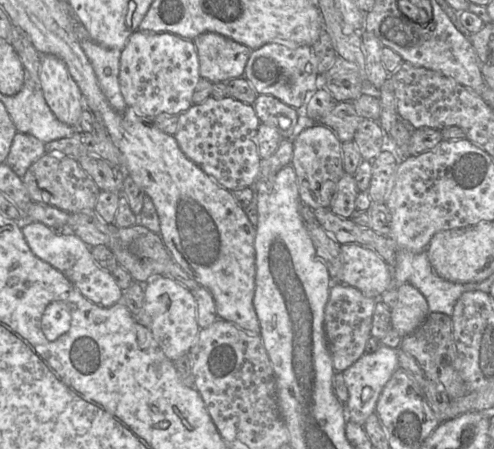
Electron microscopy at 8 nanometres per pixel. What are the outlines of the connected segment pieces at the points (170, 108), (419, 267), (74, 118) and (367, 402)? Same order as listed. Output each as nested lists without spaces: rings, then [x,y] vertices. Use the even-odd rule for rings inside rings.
[[[134,32],[121,50],[119,84],[126,105],[139,115],[179,115],[192,105],[200,76],[193,40],[169,32]]]
[[[398,249],[392,268],[394,284],[409,283],[425,297],[429,311],[452,316],[453,308],[463,292],[478,288],[474,283],[455,283],[438,276],[424,251],[413,253]]]
[[[42,55],[39,81],[44,99],[56,118],[69,126],[78,127],[84,96],[66,64],[54,55]]]
[[[380,345],[375,352],[364,353],[354,364],[342,371],[348,390],[348,401],[345,404],[347,421],[363,426],[367,418],[375,413],[378,398],[397,369],[399,369],[397,349]]]

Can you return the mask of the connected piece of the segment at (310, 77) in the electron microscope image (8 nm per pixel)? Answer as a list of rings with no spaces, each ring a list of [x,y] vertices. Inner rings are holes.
[[[268,43],[254,49],[247,61],[244,77],[257,94],[272,95],[295,109],[298,109],[306,98],[309,100],[321,84],[317,61],[310,46],[289,48],[282,44]]]

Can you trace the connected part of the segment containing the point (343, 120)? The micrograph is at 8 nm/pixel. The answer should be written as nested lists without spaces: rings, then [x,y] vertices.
[[[352,101],[336,102],[334,108],[319,120],[319,123],[332,129],[343,143],[353,141],[354,134],[362,118],[358,116]]]

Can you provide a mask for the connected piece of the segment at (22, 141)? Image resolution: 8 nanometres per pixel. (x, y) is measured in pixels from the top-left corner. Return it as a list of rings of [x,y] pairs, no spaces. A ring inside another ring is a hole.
[[[17,132],[5,163],[22,179],[29,167],[45,153],[45,143],[30,134]]]

